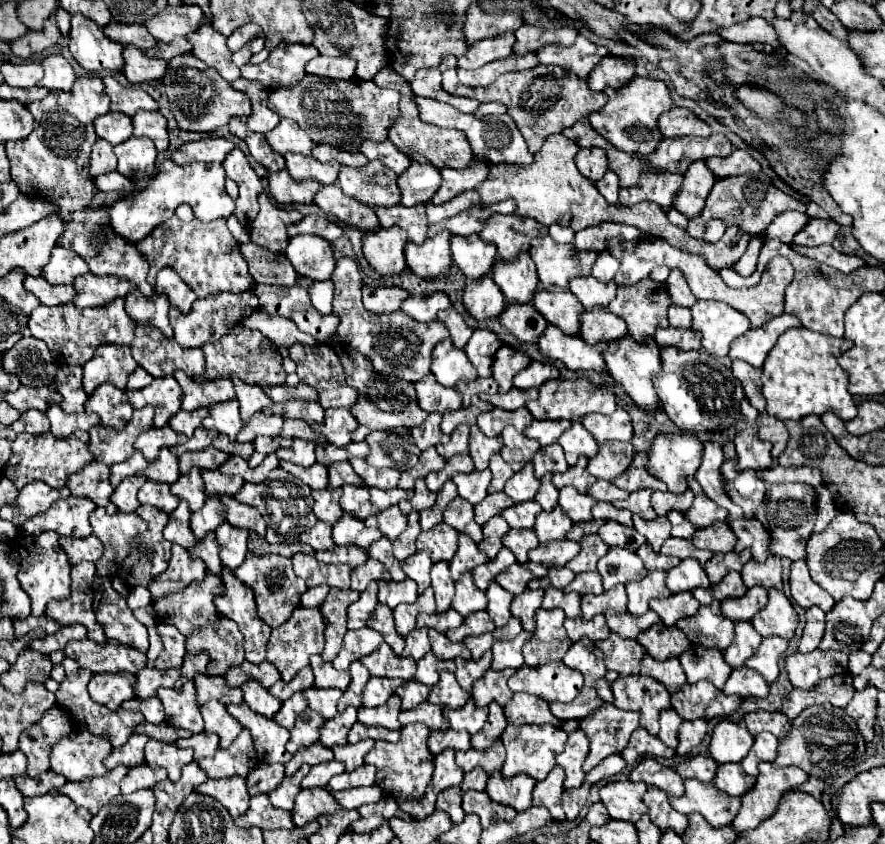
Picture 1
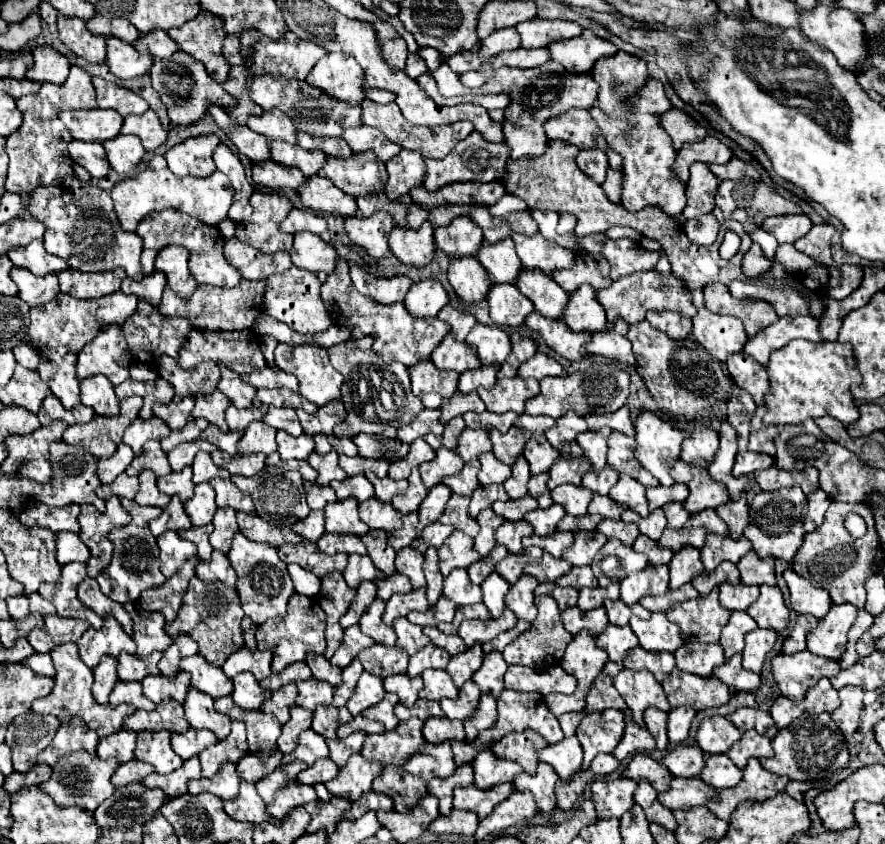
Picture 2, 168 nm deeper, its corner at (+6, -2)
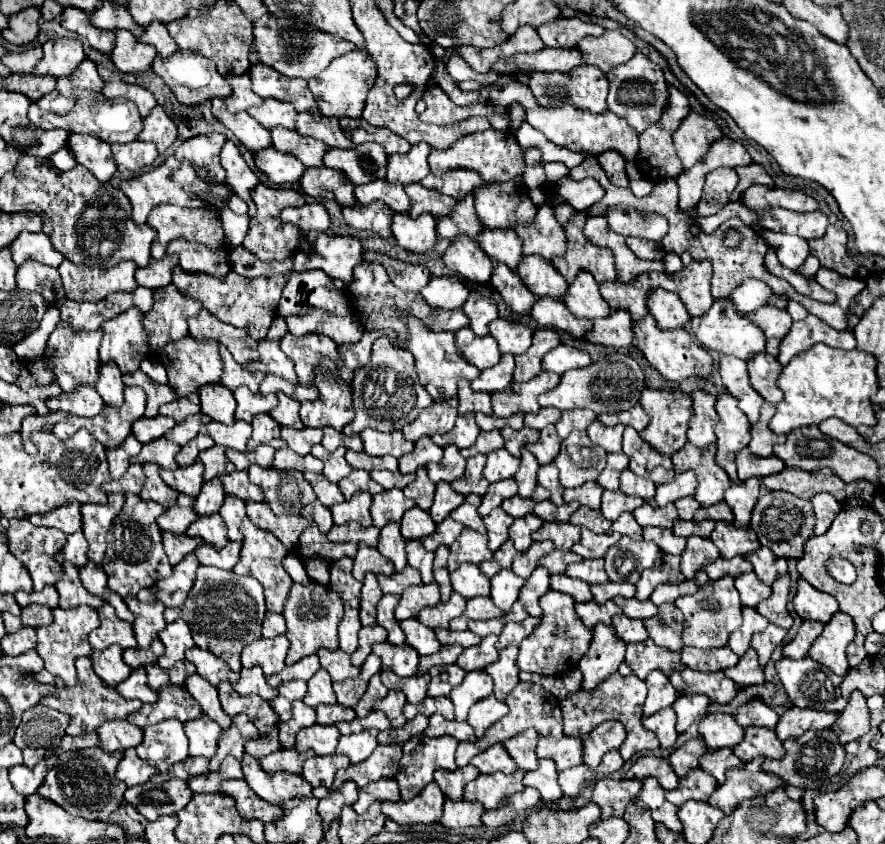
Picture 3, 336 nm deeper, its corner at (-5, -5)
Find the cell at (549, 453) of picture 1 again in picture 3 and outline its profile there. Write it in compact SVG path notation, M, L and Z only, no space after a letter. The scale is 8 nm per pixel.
M546 426L544 430L540 430L540 440L536 444L528 444L526 450L530 450L538 464L550 464L554 460L554 456L560 452L560 442L562 438L556 434L554 426Z

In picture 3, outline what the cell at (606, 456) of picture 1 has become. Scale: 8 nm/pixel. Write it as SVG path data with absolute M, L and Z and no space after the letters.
M600 420L592 422L592 426L588 426L588 436L594 444L602 446L606 452L620 452L622 450L622 432L624 432L624 426L616 424L612 428L604 426Z

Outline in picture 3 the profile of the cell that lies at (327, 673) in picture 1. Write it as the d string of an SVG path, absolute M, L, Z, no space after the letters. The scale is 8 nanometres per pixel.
M318 650L318 656L320 656L322 668L328 670L328 674L332 676L334 682L340 682L340 680L346 680L346 678L354 678L360 672L356 666L352 666L350 654L342 652L342 650L336 650L336 652Z

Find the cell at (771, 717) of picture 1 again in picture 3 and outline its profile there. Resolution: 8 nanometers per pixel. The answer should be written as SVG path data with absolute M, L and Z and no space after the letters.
M752 700L744 706L740 706L740 710L734 714L734 718L742 728L764 726L764 728L774 730L778 724L778 714L760 700Z

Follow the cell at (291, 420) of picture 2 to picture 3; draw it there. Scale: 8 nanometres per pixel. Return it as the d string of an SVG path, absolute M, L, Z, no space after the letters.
M278 394L278 406L270 412L270 416L280 424L280 426L290 426L290 428L302 428L302 420L298 416L300 402L294 398L288 398L286 394Z

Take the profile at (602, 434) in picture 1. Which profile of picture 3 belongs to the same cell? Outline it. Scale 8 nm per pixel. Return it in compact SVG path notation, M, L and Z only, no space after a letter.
M640 404L632 406L632 410L626 410L624 414L602 414L598 416L598 420L606 426L616 426L616 424L624 424L624 426L632 426L634 430L644 430L650 422L650 418L646 416L646 412L642 410Z

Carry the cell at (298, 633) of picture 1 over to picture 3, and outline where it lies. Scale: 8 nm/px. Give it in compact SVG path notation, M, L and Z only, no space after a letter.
M316 582L292 584L282 614L288 626L286 638L290 640L286 664L294 664L308 654L316 654L320 648L328 650L338 648L338 622L344 616L344 602L340 596L336 596L336 592L330 586L322 586Z

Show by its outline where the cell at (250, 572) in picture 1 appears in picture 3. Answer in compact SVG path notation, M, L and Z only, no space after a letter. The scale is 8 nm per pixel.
M244 518L244 522L240 524L240 532L244 534L244 540L242 540L240 562L234 566L234 572L240 574L240 576L252 576L252 578L256 578L262 584L262 588L264 588L266 608L272 610L272 612L282 612L284 602L288 598L288 590L292 586L292 578L282 568L282 560L288 554L286 546L272 532L266 532L266 530L254 526L248 518Z

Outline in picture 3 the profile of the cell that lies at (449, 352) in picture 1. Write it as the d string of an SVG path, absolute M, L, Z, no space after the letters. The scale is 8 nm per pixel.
M464 328L456 332L458 350L464 354L468 362L472 362L478 370L486 370L500 362L500 350L496 340L488 334L484 338L472 334L472 328Z

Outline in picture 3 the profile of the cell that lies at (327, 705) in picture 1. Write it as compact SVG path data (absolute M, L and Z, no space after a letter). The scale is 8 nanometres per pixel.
M320 668L310 680L308 680L308 692L304 696L304 702L312 708L316 708L318 704L336 704L336 696L332 690L332 680L330 674Z

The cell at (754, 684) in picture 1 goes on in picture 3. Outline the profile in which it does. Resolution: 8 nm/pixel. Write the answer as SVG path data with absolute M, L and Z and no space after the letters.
M748 648L748 652L740 658L740 662L736 666L732 666L732 668L726 668L724 674L730 680L734 680L740 688L764 682L762 666L758 664L758 654L756 654L754 648Z

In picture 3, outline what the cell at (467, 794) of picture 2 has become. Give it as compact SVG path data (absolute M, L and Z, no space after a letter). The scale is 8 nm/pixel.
M520 768L514 774L480 774L464 788L464 800L478 800L486 810L494 810L508 794L524 790L524 774L526 772Z

